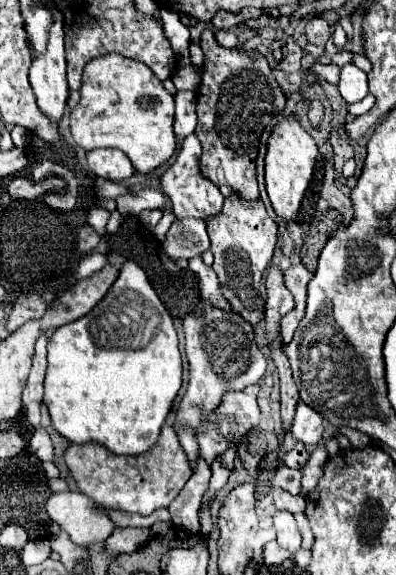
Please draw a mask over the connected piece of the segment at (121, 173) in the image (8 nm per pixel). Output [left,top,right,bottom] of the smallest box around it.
[86,149,134,181]

